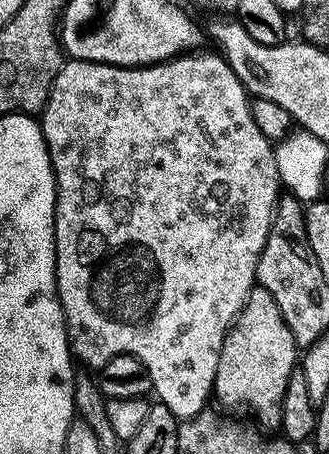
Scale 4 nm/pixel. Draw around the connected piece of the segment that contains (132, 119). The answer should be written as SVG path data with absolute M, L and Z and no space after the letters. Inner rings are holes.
M190 52L182 54L179 58L173 58L169 62L158 62L156 66L142 66L140 68L130 68L128 66L104 66L94 62L75 62L66 61L64 68L59 72L59 76L53 85L53 91L49 97L49 102L45 105L45 113L40 115L41 131L45 133L45 143L49 149L49 155L53 161L53 171L57 177L57 295L61 297L61 308L65 311L65 320L69 328L69 340L73 348L73 357L82 367L88 368L93 372L104 371L105 365L111 360L121 358L125 354L130 354L132 358L138 358L144 365L146 374L149 375L149 381L152 389L157 390L161 397L160 405L165 407L173 414L177 420L192 420L199 415L206 413L205 406L214 397L213 385L217 379L217 369L219 360L223 352L225 337L233 328L237 317L243 312L251 292L258 285L257 265L263 256L263 248L267 244L270 232L273 231L273 215L277 212L277 204L283 194L283 185L279 176L277 167L277 155L275 146L267 136L259 130L255 122L255 116L252 115L251 95L246 90L244 84L235 76L235 72L227 65L220 53L205 54L206 52ZM204 306L213 306L213 338L185 338L185 325L192 320L193 314L200 312Z

